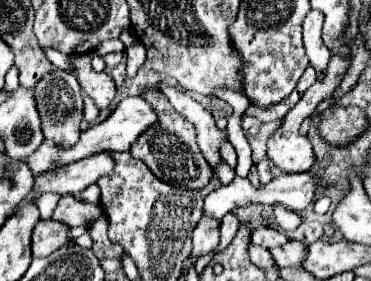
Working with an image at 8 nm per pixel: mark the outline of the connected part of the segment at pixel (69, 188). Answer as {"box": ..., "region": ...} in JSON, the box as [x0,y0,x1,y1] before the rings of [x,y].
{"box":[27,153,113,201],"region":[[[97,153],[97,155],[85,157],[85,161],[63,165],[59,169],[53,169],[49,173],[35,177],[35,185],[27,201],[33,201],[49,191],[57,195],[77,195],[109,171],[113,171],[111,153]]]}

